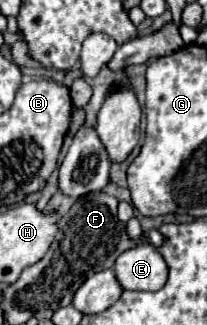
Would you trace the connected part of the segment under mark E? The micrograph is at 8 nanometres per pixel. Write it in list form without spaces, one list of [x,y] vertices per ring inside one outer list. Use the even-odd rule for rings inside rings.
[[[151,244],[123,252],[113,270],[123,290],[159,290],[167,282],[167,264]]]

